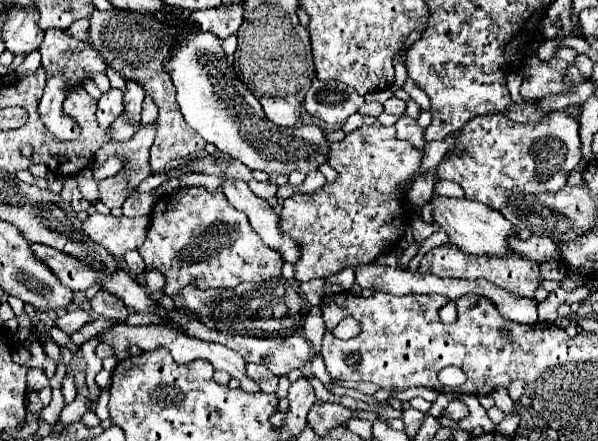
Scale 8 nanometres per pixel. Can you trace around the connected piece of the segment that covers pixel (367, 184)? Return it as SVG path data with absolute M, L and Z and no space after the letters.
M361 126L357 132L345 136L341 142L333 142L329 148L329 164L339 172L335 182L327 182L313 194L295 194L285 200L283 212L279 218L279 228L283 236L289 236L299 246L299 260L295 262L295 280L309 282L313 278L327 278L339 274L347 266L369 264L385 250L397 246L405 230L403 220L413 216L413 208L407 202L407 192L415 182L415 176L421 172L423 150L413 148L407 140L395 136L393 126Z

